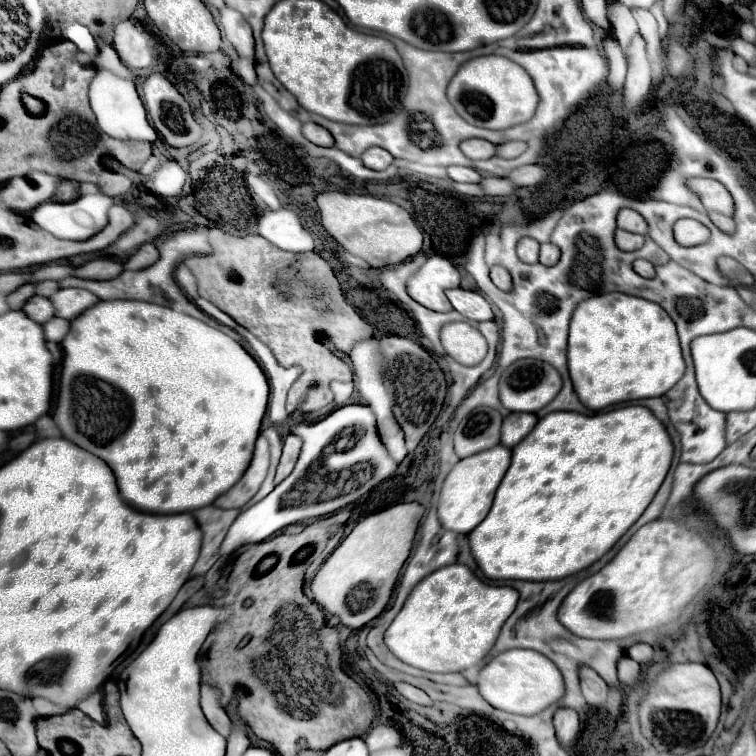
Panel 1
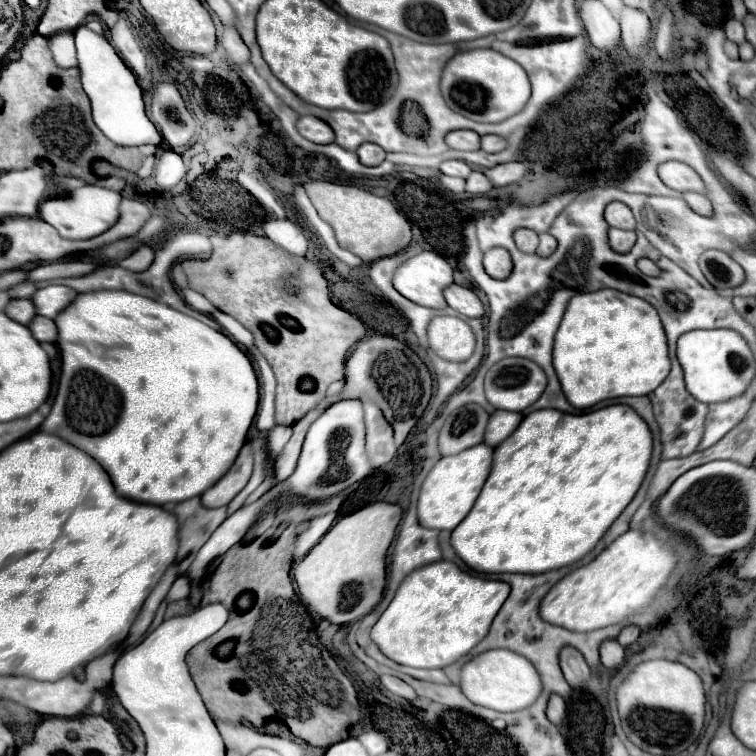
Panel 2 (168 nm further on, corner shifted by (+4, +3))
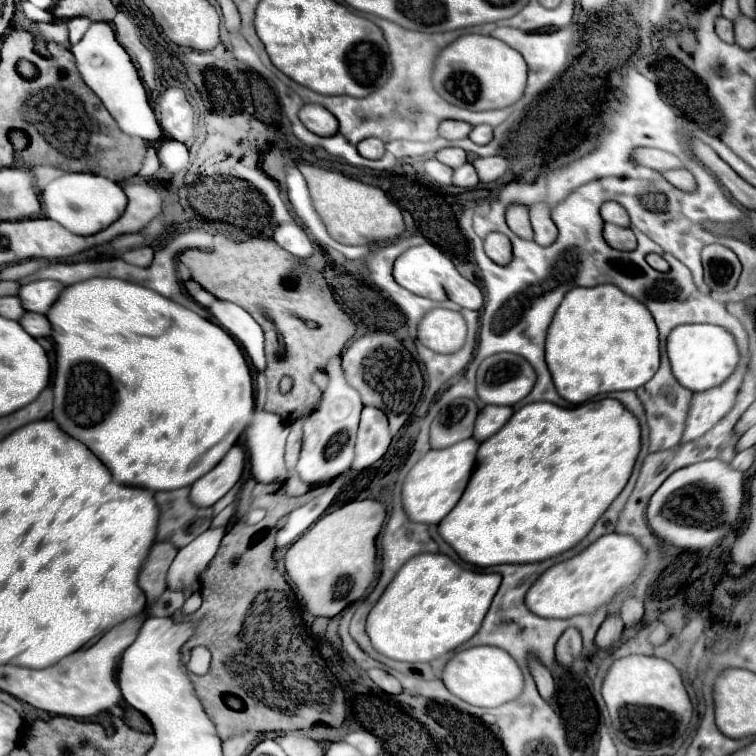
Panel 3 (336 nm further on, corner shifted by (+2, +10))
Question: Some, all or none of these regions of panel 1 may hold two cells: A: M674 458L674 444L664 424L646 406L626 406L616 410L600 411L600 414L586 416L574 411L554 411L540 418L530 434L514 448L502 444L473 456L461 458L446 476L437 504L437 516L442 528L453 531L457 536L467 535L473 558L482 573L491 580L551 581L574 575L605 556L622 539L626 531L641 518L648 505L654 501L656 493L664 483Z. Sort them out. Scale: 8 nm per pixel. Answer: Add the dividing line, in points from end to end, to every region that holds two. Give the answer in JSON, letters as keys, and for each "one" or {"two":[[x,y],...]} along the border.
{"A":{"two":[[511,449],[510,463],[494,490],[489,512],[469,535]]}}

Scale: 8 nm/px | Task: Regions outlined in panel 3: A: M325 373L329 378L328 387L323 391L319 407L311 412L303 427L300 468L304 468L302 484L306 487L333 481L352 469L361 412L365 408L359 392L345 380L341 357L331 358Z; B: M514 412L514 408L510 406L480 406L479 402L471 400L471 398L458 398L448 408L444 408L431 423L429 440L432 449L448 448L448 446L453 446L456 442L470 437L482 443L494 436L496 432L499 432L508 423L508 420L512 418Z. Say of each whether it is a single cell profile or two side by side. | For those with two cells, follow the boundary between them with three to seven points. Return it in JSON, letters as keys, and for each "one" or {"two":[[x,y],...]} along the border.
{"A":"one","B":{"two":[[480,406],[478,415],[475,418],[472,436]]}}

